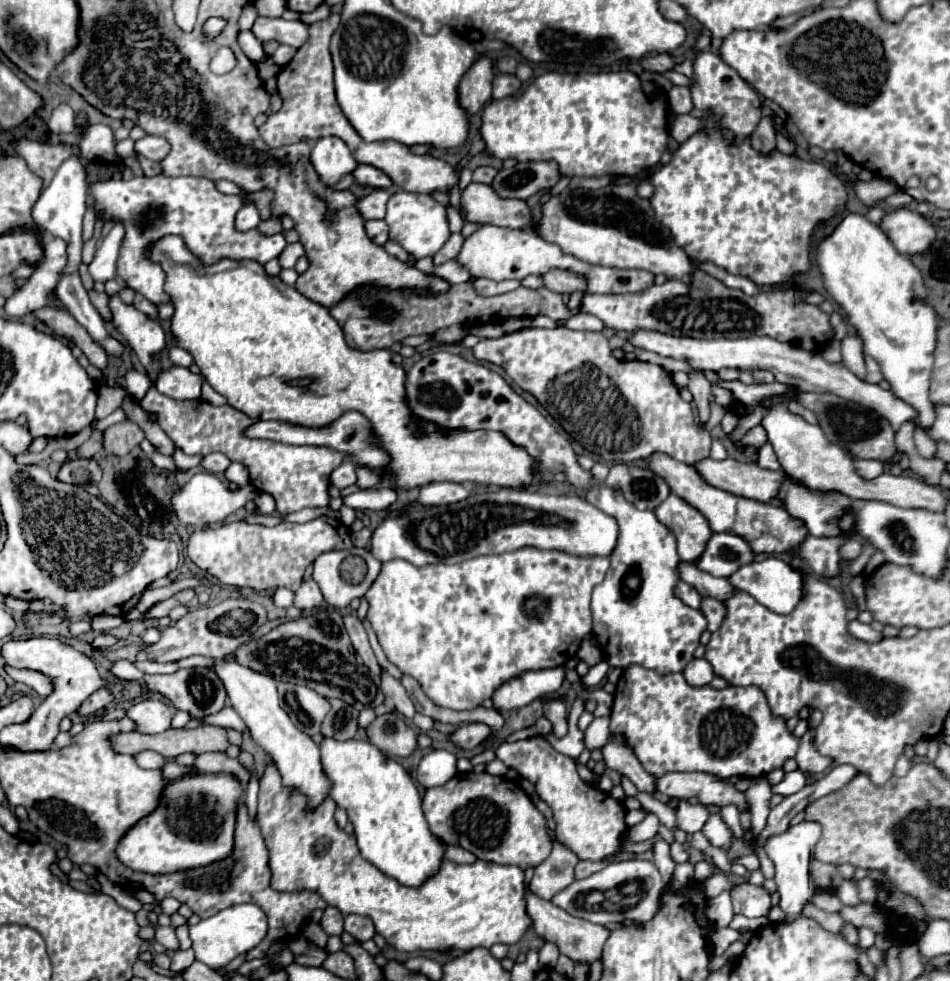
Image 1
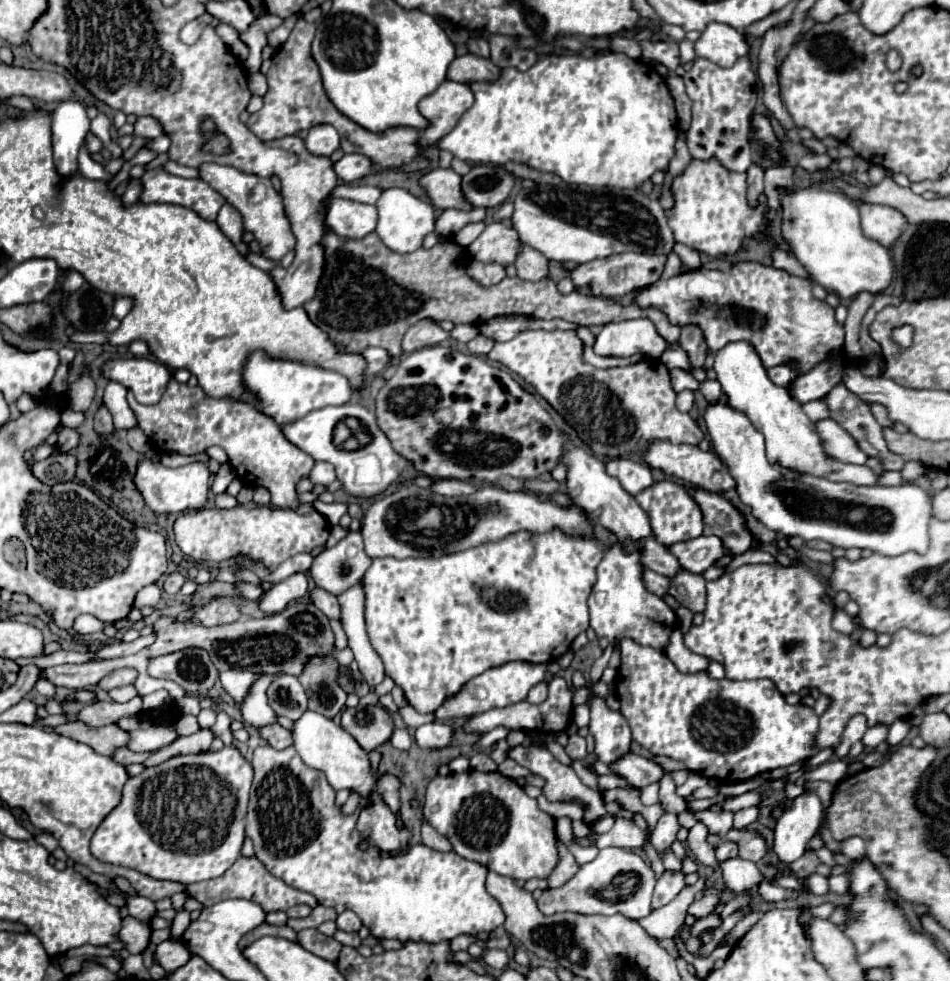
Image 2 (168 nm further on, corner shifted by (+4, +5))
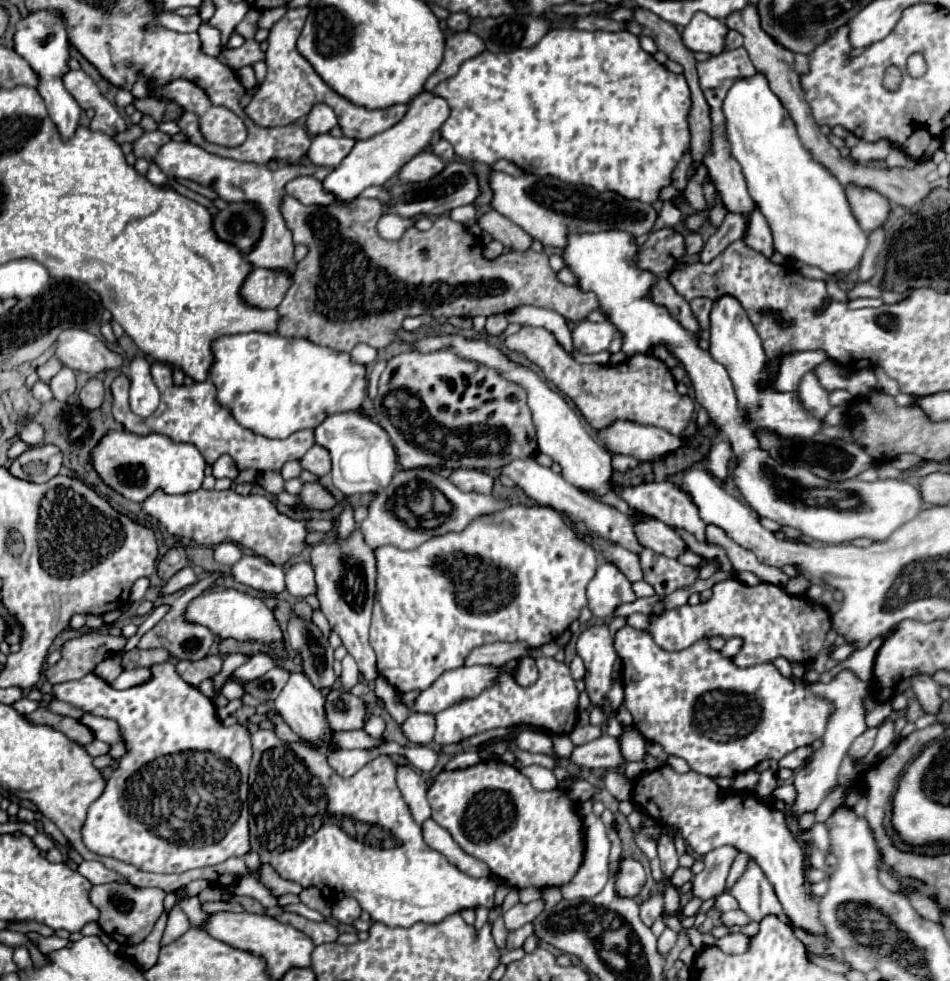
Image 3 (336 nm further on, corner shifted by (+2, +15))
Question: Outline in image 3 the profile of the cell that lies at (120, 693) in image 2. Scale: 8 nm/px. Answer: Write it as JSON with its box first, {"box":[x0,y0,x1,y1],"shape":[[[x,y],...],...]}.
{"box":[93,654,121,682],"shape":[[[119,654],[109,656],[109,658],[107,658],[107,660],[103,660],[101,664],[97,664],[93,672],[95,672],[97,676],[101,676],[103,680],[113,682],[113,680],[121,674],[121,656],[119,656]]]}

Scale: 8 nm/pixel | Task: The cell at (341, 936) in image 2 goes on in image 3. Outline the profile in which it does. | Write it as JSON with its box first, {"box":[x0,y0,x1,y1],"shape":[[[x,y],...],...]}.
{"box":[283,904,325,922],"shape":[[[287,904],[287,906],[283,906],[283,910],[287,910],[287,912],[297,912],[297,914],[301,914],[301,916],[305,916],[305,918],[309,918],[309,920],[315,920],[315,922],[325,920],[319,912],[315,912],[315,910],[311,910],[311,908],[307,908],[305,904]]]}

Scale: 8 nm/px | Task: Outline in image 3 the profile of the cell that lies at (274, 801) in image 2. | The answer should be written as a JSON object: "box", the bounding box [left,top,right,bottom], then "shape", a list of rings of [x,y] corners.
{"box":[249,728,495,926],"shape":[[[259,728],[251,736],[253,760],[249,768],[249,830],[251,848],[261,856],[263,864],[269,864],[281,878],[301,884],[303,888],[315,886],[321,890],[327,902],[335,896],[353,896],[363,910],[371,914],[371,920],[387,926],[413,926],[415,922],[437,924],[453,912],[463,908],[493,906],[495,884],[489,878],[471,878],[459,868],[449,864],[445,856],[433,852],[423,836],[421,826],[411,818],[397,782],[395,760],[379,756],[365,764],[351,778],[341,778],[327,762],[327,756],[305,748],[301,744],[289,744],[275,736],[271,730]]]}

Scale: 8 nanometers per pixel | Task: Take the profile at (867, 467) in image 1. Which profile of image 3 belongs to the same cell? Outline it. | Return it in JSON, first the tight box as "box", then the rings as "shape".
{"box":[797,370,831,420],"shape":[[[809,370],[809,372],[801,378],[799,388],[797,388],[797,394],[799,394],[799,400],[803,402],[805,410],[811,412],[813,416],[817,416],[819,420],[821,420],[821,418],[829,412],[829,408],[831,408],[831,404],[829,404],[829,394],[827,394],[827,390],[821,388],[815,370]]]}

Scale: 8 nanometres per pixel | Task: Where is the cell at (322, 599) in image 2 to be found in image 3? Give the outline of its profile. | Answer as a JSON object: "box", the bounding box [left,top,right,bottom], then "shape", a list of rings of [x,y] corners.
{"box":[285,562,315,598],"shape":[[[299,562],[299,564],[289,566],[289,570],[285,572],[285,588],[295,598],[305,598],[315,592],[313,570],[309,568],[307,562]]]}

